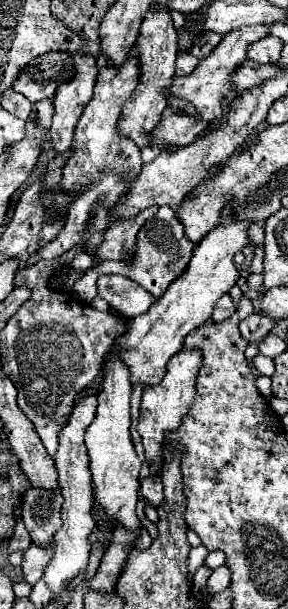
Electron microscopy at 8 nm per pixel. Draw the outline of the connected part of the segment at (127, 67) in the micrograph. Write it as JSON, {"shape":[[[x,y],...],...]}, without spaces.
{"shape":[[[128,55],[126,63],[120,69],[114,67],[102,67],[96,79],[94,87],[94,97],[86,105],[76,131],[74,131],[74,155],[66,161],[64,171],[62,171],[62,181],[60,181],[60,191],[62,193],[78,193],[62,211],[58,211],[56,205],[48,203],[46,213],[48,221],[62,219],[62,231],[58,233],[56,239],[40,247],[22,267],[32,267],[32,263],[38,263],[40,259],[56,259],[62,257],[66,251],[72,247],[84,245],[84,233],[90,225],[90,219],[94,215],[94,207],[102,203],[102,207],[114,207],[116,201],[120,199],[122,193],[126,193],[126,187],[130,185],[130,179],[142,171],[142,159],[140,159],[140,149],[132,139],[120,137],[116,133],[116,123],[120,119],[120,109],[124,101],[134,93],[138,85],[140,69],[138,69],[138,59],[134,55]]]}

